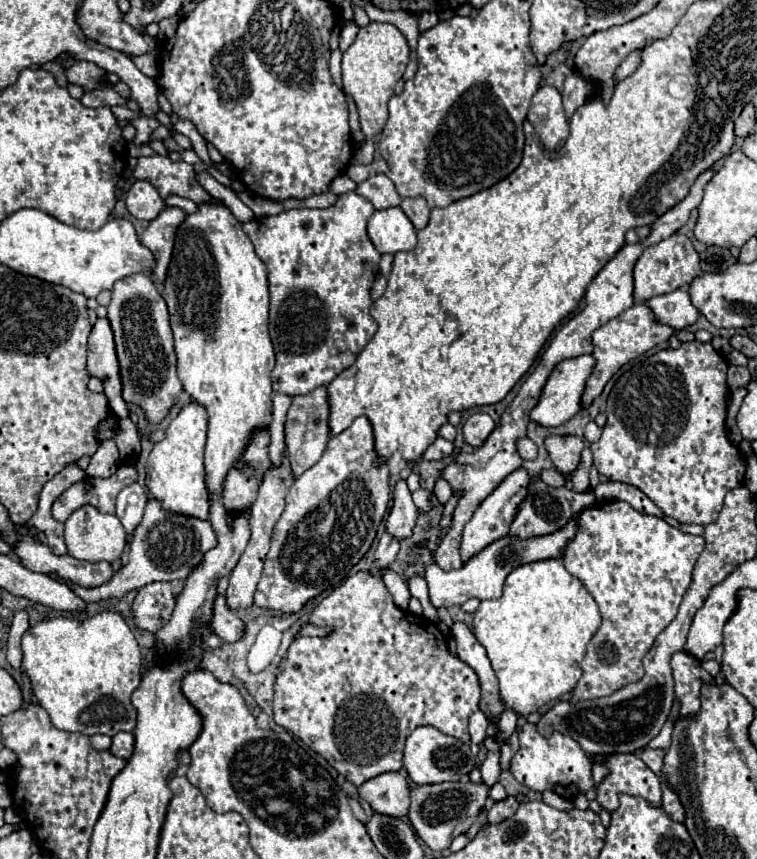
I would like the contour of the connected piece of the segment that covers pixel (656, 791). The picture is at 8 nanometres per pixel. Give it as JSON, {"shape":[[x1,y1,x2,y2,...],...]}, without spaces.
{"shape":[[608,754,600,760,608,768,608,776,596,786,596,802,612,812,620,804,618,796,620,794,630,794,630,796,640,796,644,798,650,806,662,806,662,784,660,778,636,756,636,754]]}

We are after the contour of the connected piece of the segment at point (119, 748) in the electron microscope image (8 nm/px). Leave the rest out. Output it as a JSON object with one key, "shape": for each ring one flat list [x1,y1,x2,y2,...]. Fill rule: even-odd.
{"shape":[[118,732,114,738,112,738,112,746,110,746,110,752,114,756,120,756,124,760,128,760,132,756,132,750,134,750,134,734,132,732]]}

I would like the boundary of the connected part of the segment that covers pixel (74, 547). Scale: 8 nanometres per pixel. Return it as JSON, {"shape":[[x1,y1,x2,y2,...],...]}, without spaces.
{"shape":[[84,504,82,508,78,508,68,520,66,520,66,546,68,546,68,554,72,558,78,560,88,560,88,562,98,562,98,560,106,560,106,562,114,562,116,558,122,556,122,550,126,546,126,532,120,524,120,520,114,514,102,514,100,510,96,510,90,504]]}

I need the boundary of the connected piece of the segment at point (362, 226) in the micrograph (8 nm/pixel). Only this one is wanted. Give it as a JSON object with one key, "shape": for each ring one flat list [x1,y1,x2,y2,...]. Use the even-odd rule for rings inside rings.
{"shape":[[348,192,338,196,336,204,324,210,294,208,276,216,254,218,244,224,244,232,252,240,256,254,268,268,270,338,276,352,276,366,272,370,274,392,300,396,330,384,332,378,354,364,358,352,376,334,378,324,370,316,370,288,378,276,380,254,366,234,366,224,372,214,374,208,366,198]]}

